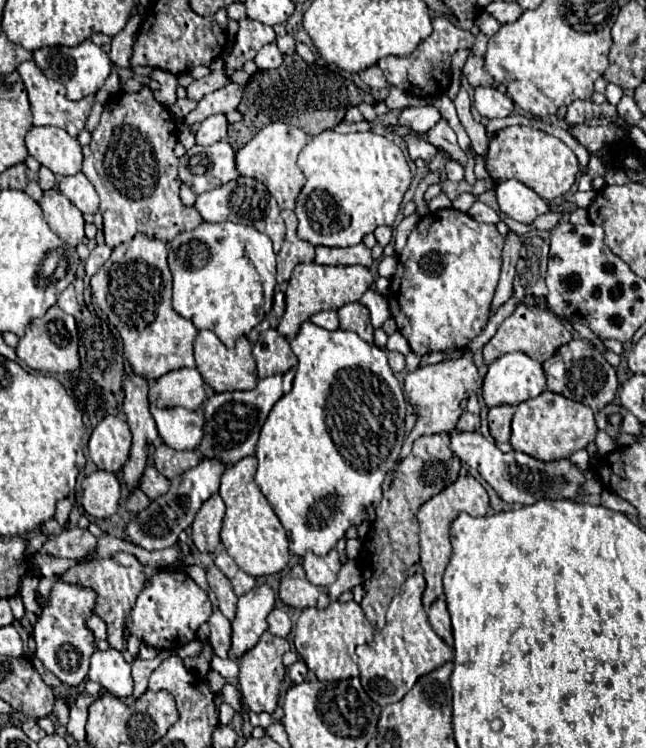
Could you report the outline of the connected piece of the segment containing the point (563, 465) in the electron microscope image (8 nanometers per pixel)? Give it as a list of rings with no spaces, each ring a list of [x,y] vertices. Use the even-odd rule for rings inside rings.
[[[451,431],[449,433],[449,447],[469,467],[477,469],[479,475],[497,491],[497,495],[505,503],[521,503],[531,505],[541,499],[577,499],[581,497],[579,485],[583,483],[583,471],[577,469],[567,459],[543,463],[533,457],[525,457],[525,453],[501,453],[497,445],[489,443],[479,431]]]

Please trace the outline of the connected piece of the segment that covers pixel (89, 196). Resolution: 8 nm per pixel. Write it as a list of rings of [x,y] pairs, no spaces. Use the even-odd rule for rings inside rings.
[[[83,173],[63,177],[59,183],[59,189],[79,211],[83,211],[83,213],[95,213],[97,211],[97,207],[99,207],[97,191]]]

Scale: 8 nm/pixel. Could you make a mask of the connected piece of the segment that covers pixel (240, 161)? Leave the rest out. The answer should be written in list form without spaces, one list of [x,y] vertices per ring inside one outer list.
[[[283,121],[269,123],[243,149],[237,151],[235,155],[237,169],[243,177],[253,177],[265,183],[269,193],[277,199],[279,209],[295,209],[295,199],[305,185],[305,175],[297,167],[297,155],[307,145],[307,141],[309,135],[295,125],[287,125]]]

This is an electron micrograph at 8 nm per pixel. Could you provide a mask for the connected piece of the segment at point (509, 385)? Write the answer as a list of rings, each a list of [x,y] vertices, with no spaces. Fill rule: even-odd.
[[[507,353],[499,359],[495,359],[489,365],[489,371],[483,379],[483,399],[487,407],[495,407],[495,405],[519,405],[531,397],[541,395],[547,389],[545,385],[545,373],[539,361],[531,359],[527,353]]]

